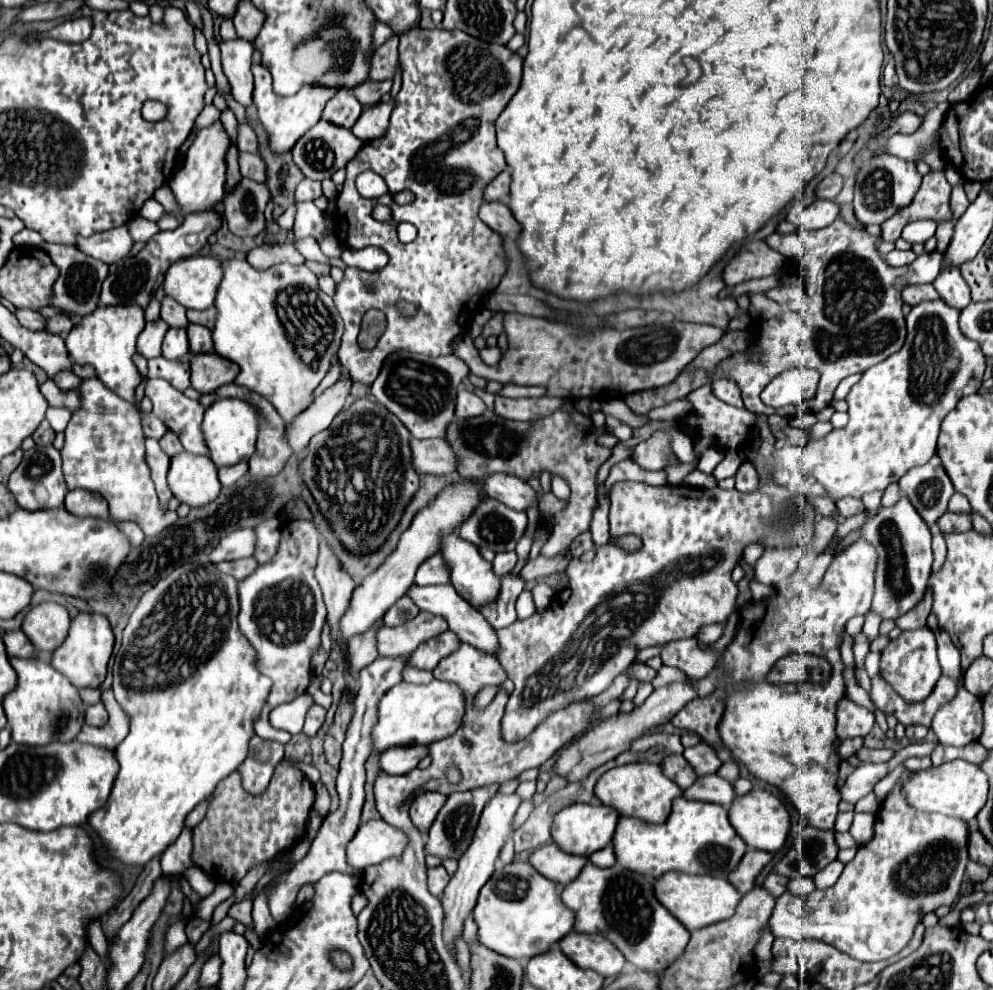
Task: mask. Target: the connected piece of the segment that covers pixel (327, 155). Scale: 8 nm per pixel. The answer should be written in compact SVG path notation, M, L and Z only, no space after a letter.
M319 121L315 127L311 127L293 147L293 161L297 163L297 167L303 171L305 177L309 179L329 179L337 169L345 167L355 155L357 151L363 147L363 141L359 137L355 137L349 129L345 127L337 127L329 121Z

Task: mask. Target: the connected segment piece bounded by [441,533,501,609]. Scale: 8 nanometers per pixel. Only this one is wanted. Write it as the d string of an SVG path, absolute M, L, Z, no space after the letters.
M453 533L453 535L443 537L441 551L443 551L443 557L445 557L449 569L451 569L451 585L457 589L457 593L459 593L463 599L467 599L467 603L471 603L471 607L479 609L479 607L485 607L487 603L491 603L491 601L497 599L501 581L499 581L499 577L491 571L491 563L485 561L485 559L479 555L479 549L477 549L473 543L467 543L467 541L463 541L457 533Z

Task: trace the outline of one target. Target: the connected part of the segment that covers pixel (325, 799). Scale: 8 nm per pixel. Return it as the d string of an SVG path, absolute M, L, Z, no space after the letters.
M321 781L314 784L313 787L316 794L313 808L321 815L321 817L325 818L329 813L331 797Z

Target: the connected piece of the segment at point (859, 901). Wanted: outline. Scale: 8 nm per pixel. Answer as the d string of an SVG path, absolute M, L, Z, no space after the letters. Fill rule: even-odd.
M903 771L901 779L893 787L893 791L887 795L883 801L877 819L875 819L875 835L869 843L861 845L857 849L857 855L853 861L849 861L839 877L839 881L825 889L825 891L813 891L811 895L797 897L789 891L779 895L775 899L775 911L769 919L771 933L775 937L793 937L793 939L819 939L825 941L839 951L859 959L859 961L881 961L897 955L913 937L915 927L921 923L925 913L935 911L941 905L951 905L965 881L965 867L969 863L967 855L967 823L955 817L939 815L939 813L921 813L909 807L905 793L903 793L903 783L911 779L911 771ZM909 861L927 861L927 871L925 877L931 873L937 877L937 889L927 891L927 893L915 893L919 887L919 869L913 871Z

